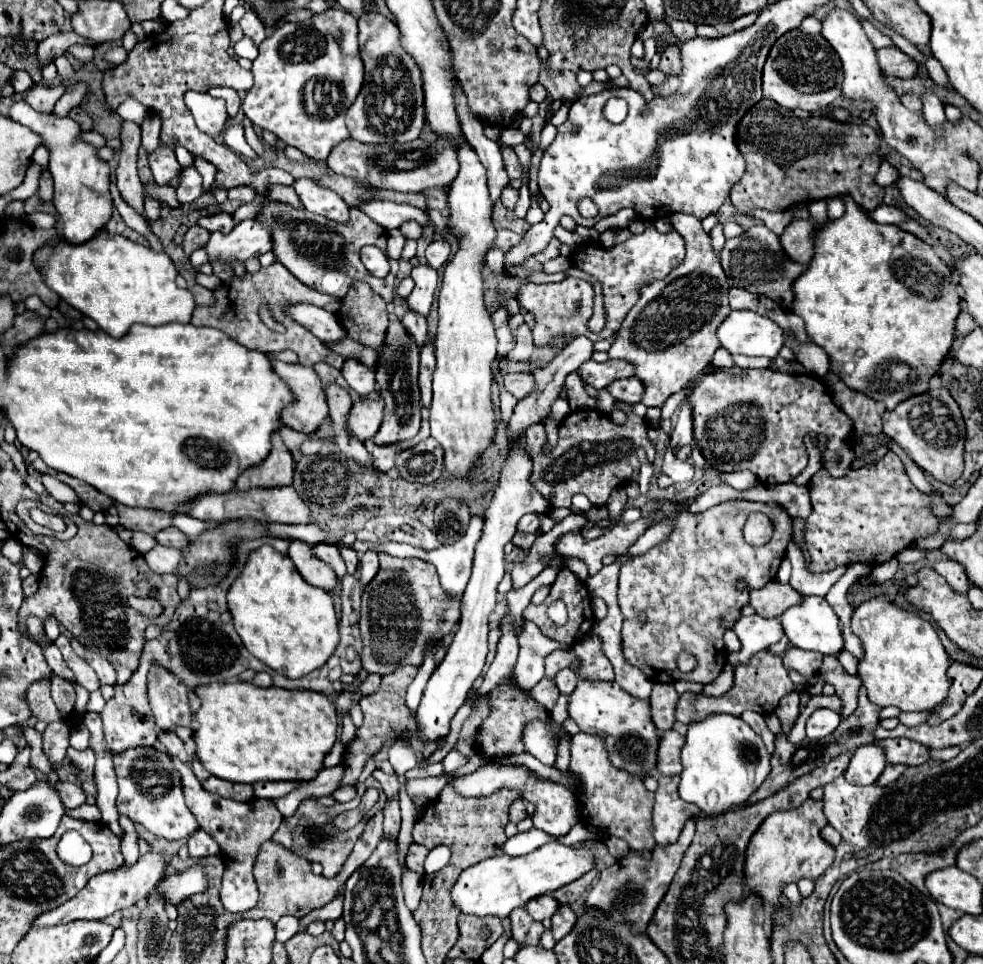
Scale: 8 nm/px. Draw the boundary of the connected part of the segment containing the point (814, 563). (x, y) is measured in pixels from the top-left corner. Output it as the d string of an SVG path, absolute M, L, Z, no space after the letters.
M887 452L875 464L865 464L859 470L849 470L841 478L833 478L827 472L827 468L821 468L817 474L813 474L809 482L809 492L811 492L813 510L807 518L805 548L811 556L809 566L813 572L827 572L837 566L851 566L855 562L877 566L895 558L901 550L915 544L915 540L937 532L937 518L931 512L931 502L935 496L941 498L941 494L939 492L925 494L917 490L913 482L909 480L901 460L893 452Z

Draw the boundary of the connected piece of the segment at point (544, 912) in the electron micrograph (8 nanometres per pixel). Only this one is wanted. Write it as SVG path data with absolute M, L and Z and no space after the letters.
M543 894L543 896L537 896L535 900L529 900L525 904L525 910L535 918L535 920L545 920L545 918L551 918L553 912L557 910L557 900L551 896L551 894Z

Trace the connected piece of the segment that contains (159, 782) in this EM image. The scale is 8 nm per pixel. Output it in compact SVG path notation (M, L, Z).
M133 746L127 748L125 752L113 754L113 768L117 772L119 782L117 796L119 814L129 816L133 822L143 824L149 832L169 840L185 838L199 828L195 816L185 806L181 774L175 770L173 760L167 752L147 746Z

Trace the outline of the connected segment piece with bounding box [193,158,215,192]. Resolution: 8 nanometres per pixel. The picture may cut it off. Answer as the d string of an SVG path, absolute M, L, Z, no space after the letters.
M195 158L193 166L195 166L195 170L201 174L201 178L203 178L203 192L209 192L211 184L213 184L213 176L215 176L215 172L213 172L213 164L209 164L207 160Z

